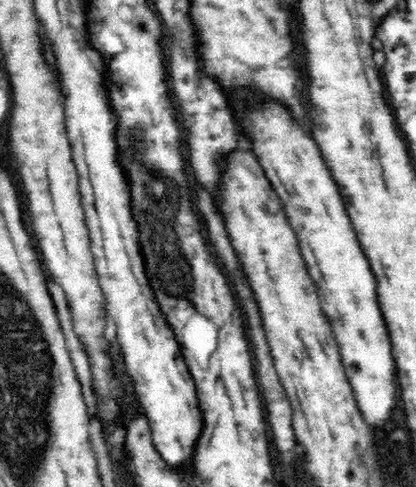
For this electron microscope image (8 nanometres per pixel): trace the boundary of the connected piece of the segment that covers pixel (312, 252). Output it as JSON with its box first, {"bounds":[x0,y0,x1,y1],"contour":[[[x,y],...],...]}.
{"bounds":[246,102,397,428],"contour":[[[258,102],[246,114],[246,126],[252,126],[246,130],[254,142],[254,154],[262,158],[260,164],[297,234],[301,256],[329,319],[356,404],[367,423],[382,428],[396,406],[397,366],[389,328],[378,302],[377,278],[362,251],[337,182],[330,176],[328,166],[318,166],[316,142],[288,114],[288,109],[278,104]]]}

